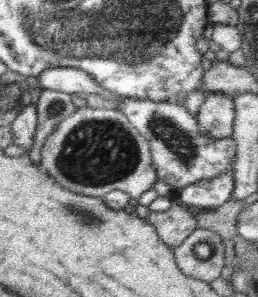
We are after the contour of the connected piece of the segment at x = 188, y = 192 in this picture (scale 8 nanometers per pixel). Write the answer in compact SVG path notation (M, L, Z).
M229 169L214 179L203 180L183 187L178 199L188 209L194 207L194 209L202 211L213 211L231 199L233 189L233 169Z

